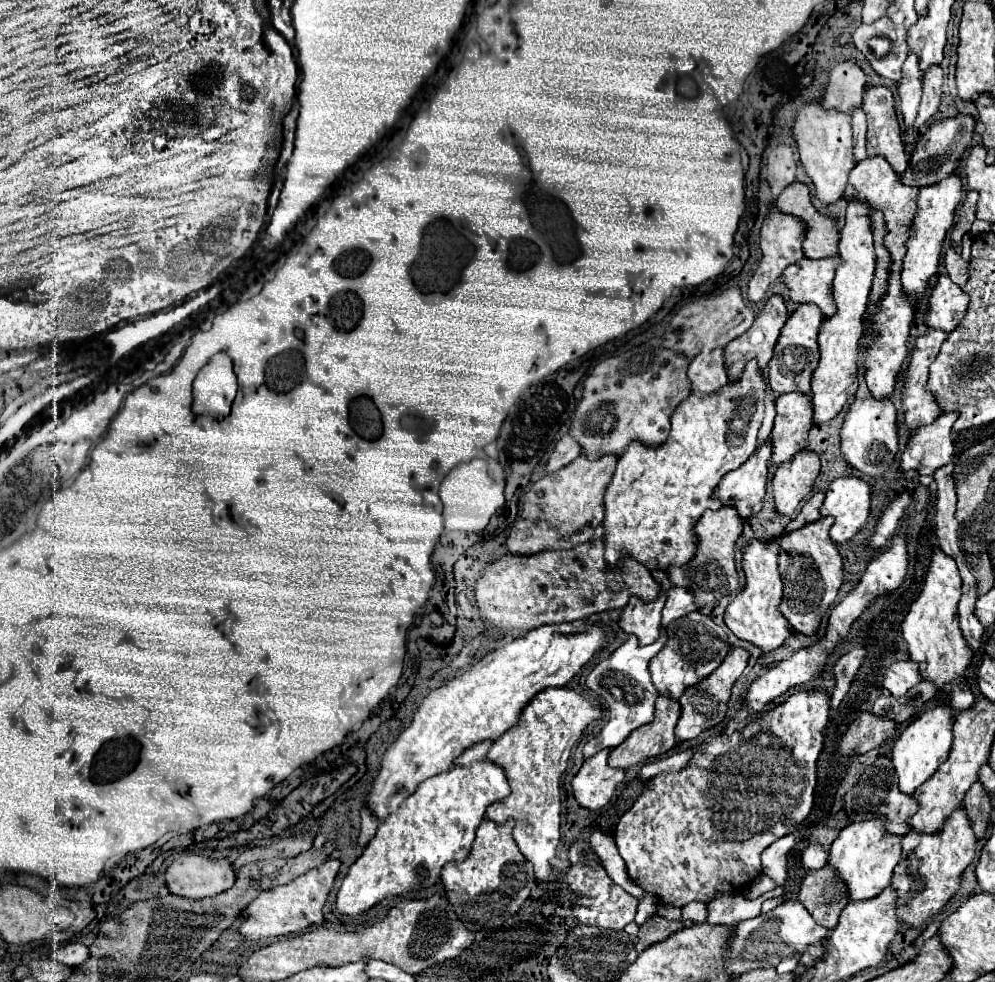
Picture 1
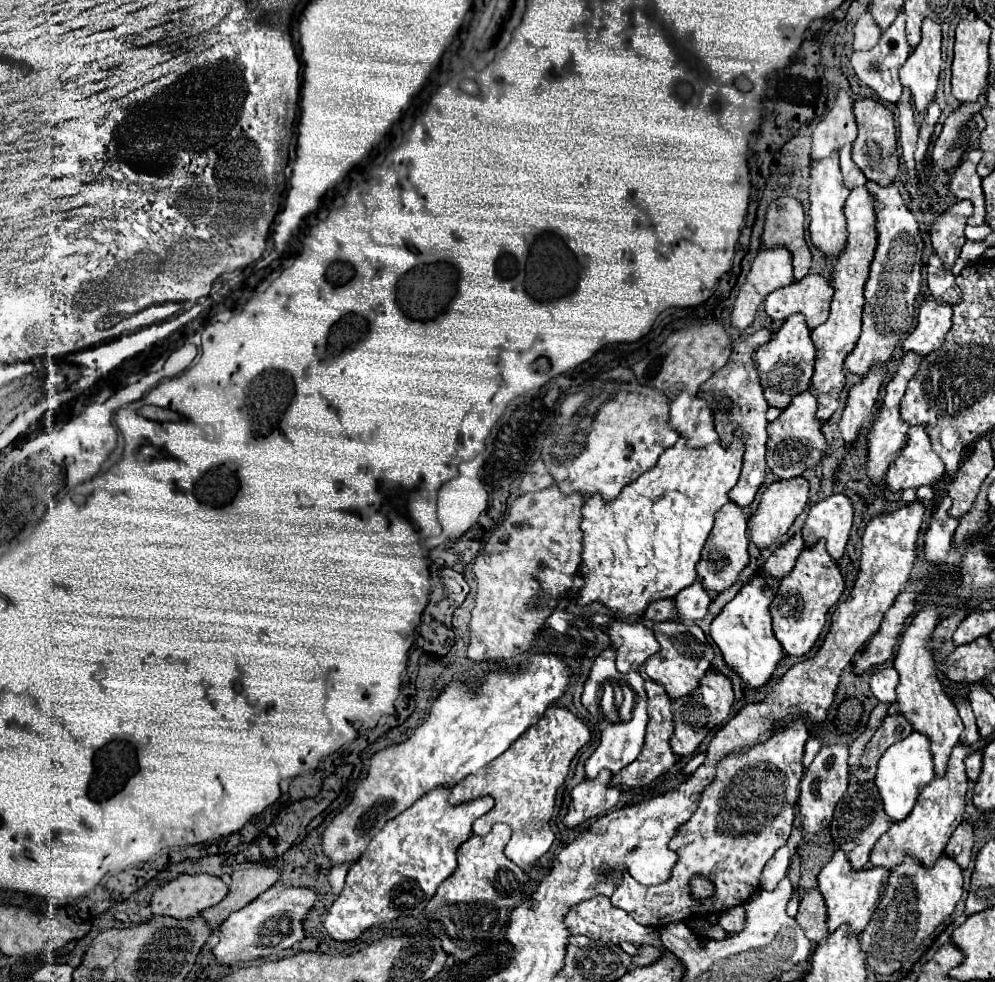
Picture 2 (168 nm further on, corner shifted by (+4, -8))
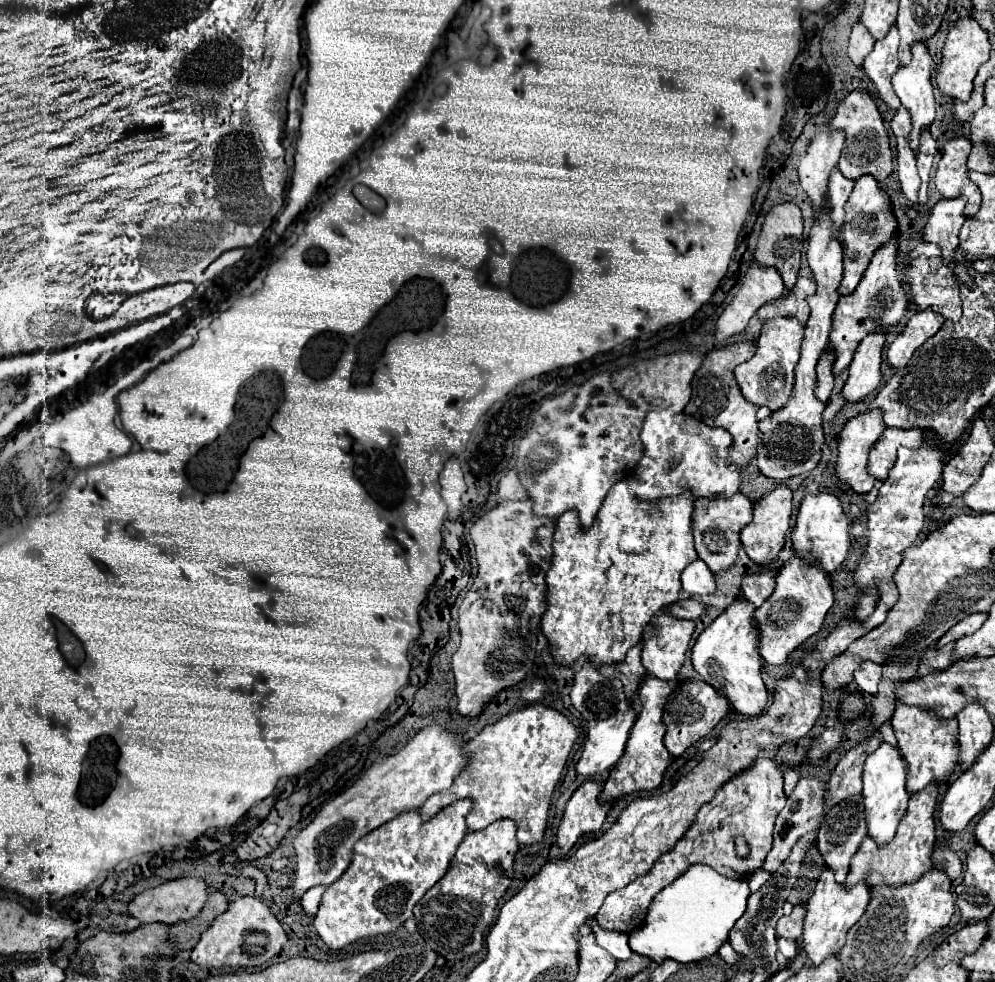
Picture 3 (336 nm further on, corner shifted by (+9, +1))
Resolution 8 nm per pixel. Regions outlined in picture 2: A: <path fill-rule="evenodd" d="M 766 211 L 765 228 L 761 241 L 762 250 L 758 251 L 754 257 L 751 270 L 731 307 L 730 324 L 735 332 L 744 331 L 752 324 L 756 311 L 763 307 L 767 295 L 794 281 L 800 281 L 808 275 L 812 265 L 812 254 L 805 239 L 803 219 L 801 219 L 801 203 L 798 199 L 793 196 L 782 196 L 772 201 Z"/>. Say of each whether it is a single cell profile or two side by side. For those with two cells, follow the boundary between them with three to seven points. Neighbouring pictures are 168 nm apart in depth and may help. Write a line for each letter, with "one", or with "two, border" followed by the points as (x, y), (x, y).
A: two, border (762, 249), (783, 246), (790, 255), (794, 280)

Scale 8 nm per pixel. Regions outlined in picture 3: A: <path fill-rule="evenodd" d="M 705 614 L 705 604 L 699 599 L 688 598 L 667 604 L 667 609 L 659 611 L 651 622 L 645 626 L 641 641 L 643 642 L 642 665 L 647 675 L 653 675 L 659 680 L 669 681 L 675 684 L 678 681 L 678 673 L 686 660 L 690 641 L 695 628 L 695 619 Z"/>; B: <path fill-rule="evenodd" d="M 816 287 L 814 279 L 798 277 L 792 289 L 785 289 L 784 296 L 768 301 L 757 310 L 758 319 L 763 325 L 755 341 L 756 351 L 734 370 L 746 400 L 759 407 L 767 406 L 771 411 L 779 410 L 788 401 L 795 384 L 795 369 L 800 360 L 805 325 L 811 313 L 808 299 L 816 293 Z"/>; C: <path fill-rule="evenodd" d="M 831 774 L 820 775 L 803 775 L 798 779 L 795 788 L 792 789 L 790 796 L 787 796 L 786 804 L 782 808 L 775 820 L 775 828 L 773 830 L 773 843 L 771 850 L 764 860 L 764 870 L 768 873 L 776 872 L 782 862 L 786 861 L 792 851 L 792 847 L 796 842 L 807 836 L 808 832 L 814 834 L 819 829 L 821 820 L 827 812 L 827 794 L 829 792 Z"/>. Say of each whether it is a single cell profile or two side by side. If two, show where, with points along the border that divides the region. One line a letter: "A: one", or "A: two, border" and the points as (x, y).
A: two, border (665, 610), (678, 618), (694, 620)
B: two, border (763, 323), (774, 315), (790, 315), (804, 325)
C: one

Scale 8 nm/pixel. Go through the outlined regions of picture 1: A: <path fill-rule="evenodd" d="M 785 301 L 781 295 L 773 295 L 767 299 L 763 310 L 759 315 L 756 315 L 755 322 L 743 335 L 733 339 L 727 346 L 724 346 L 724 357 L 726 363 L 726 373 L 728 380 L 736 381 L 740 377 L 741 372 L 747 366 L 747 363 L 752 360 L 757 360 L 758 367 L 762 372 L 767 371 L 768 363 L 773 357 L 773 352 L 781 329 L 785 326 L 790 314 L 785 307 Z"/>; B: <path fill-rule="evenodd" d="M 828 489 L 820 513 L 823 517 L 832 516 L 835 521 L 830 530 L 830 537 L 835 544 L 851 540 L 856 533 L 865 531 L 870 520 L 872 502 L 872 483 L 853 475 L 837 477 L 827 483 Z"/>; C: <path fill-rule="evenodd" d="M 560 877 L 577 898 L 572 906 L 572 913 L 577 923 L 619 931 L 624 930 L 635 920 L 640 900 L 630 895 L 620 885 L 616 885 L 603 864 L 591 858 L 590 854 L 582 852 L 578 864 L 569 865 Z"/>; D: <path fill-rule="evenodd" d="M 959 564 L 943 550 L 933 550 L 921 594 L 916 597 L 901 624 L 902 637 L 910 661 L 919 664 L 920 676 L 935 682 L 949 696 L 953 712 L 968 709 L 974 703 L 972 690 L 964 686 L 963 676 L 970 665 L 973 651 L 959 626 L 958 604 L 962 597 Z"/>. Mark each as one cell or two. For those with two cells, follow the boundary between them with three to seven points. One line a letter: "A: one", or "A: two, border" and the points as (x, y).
A: one
B: one
C: one
D: one

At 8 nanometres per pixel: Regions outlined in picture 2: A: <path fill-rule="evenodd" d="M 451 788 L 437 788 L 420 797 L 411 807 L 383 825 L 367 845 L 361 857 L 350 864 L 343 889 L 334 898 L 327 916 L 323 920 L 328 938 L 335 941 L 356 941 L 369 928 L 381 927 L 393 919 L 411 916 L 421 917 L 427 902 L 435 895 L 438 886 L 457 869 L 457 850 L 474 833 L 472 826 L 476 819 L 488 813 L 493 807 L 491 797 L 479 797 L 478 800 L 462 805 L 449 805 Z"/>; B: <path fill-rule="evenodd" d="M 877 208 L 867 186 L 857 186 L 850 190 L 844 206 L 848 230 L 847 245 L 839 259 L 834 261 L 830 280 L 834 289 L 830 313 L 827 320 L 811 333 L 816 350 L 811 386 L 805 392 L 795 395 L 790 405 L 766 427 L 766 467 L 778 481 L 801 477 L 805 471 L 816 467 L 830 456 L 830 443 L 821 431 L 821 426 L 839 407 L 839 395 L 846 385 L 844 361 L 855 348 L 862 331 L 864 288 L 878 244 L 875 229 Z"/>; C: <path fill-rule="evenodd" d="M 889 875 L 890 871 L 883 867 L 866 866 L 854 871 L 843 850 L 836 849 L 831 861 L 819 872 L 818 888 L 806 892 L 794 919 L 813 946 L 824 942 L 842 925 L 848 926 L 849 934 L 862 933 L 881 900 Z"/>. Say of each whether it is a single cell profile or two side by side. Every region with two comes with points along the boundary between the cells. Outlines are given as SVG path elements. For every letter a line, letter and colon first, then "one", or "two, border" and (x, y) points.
A: one
B: two, border (811, 388), (817, 401), (815, 415), (822, 422)
C: two, border (818, 888), (825, 907), (827, 935)

